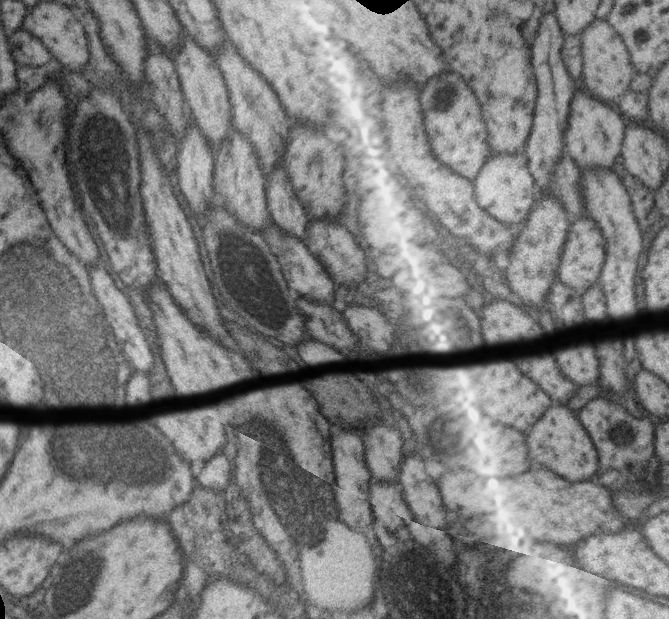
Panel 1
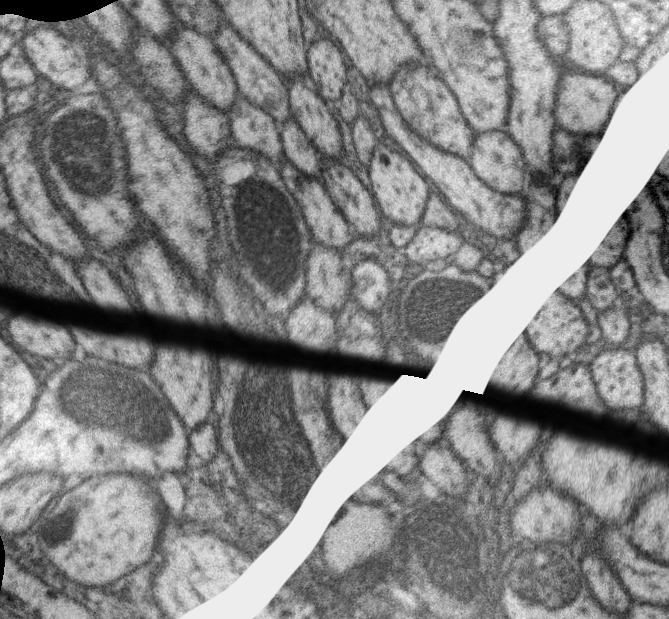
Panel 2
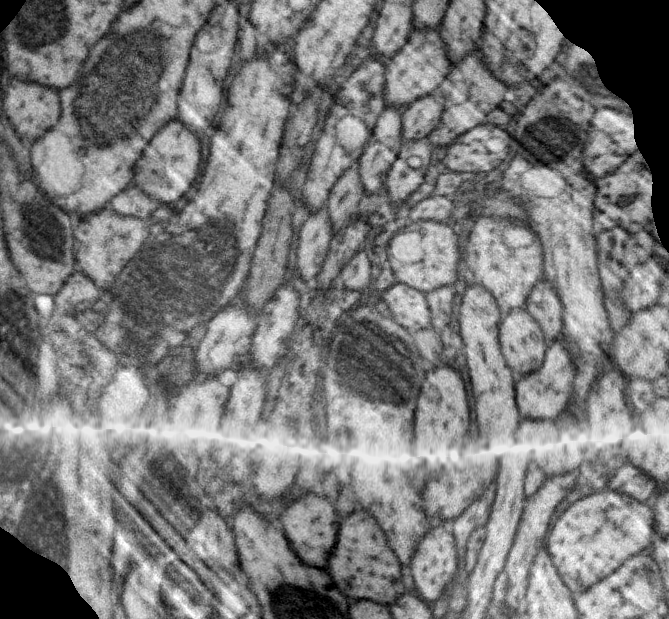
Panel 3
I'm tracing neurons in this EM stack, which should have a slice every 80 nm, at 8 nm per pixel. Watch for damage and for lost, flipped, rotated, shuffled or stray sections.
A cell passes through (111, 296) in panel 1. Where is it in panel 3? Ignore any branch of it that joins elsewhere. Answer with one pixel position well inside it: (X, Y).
(173, 162)

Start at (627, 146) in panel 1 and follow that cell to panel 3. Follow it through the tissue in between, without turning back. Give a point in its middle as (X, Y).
(655, 448)

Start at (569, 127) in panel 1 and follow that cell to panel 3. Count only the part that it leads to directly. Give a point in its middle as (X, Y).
(605, 407)

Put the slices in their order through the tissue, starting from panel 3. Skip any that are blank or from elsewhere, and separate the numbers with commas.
3, 2, 1

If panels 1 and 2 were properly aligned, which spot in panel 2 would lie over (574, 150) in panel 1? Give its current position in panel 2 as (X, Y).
(561, 114)

